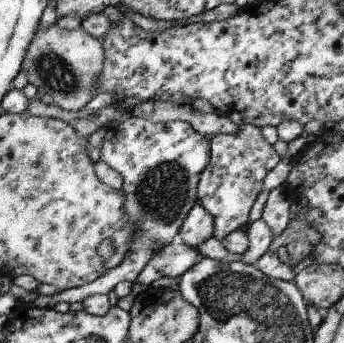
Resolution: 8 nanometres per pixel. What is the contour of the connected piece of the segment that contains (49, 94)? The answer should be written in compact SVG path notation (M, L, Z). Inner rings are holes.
M57 23L42 30L37 28L22 60L21 70L38 91L41 98L70 111L80 111L98 94L95 81L104 61L102 42L81 27L60 30Z

